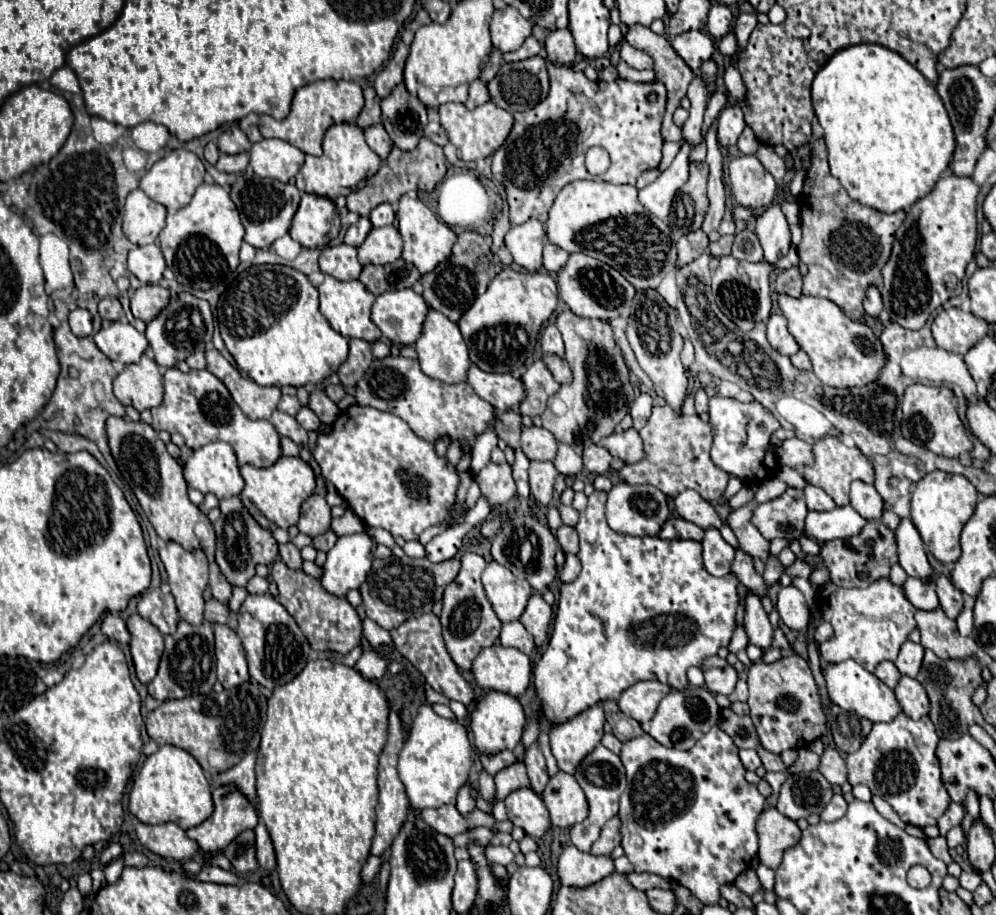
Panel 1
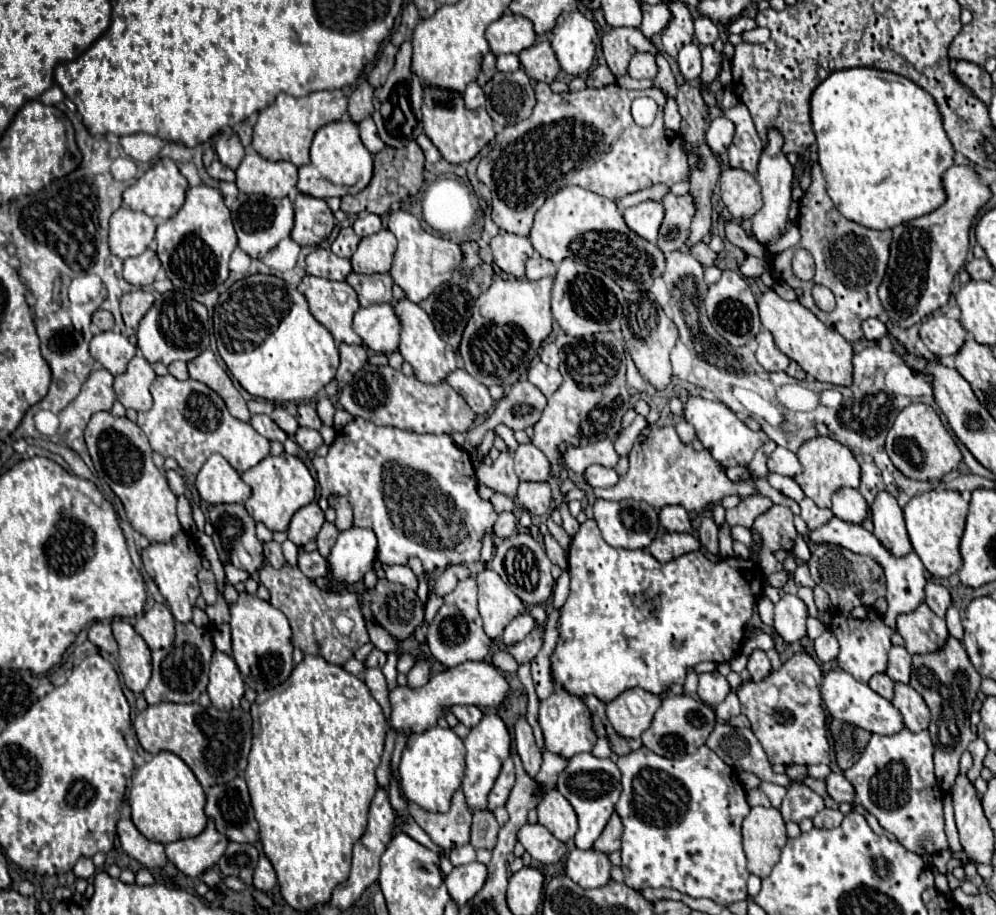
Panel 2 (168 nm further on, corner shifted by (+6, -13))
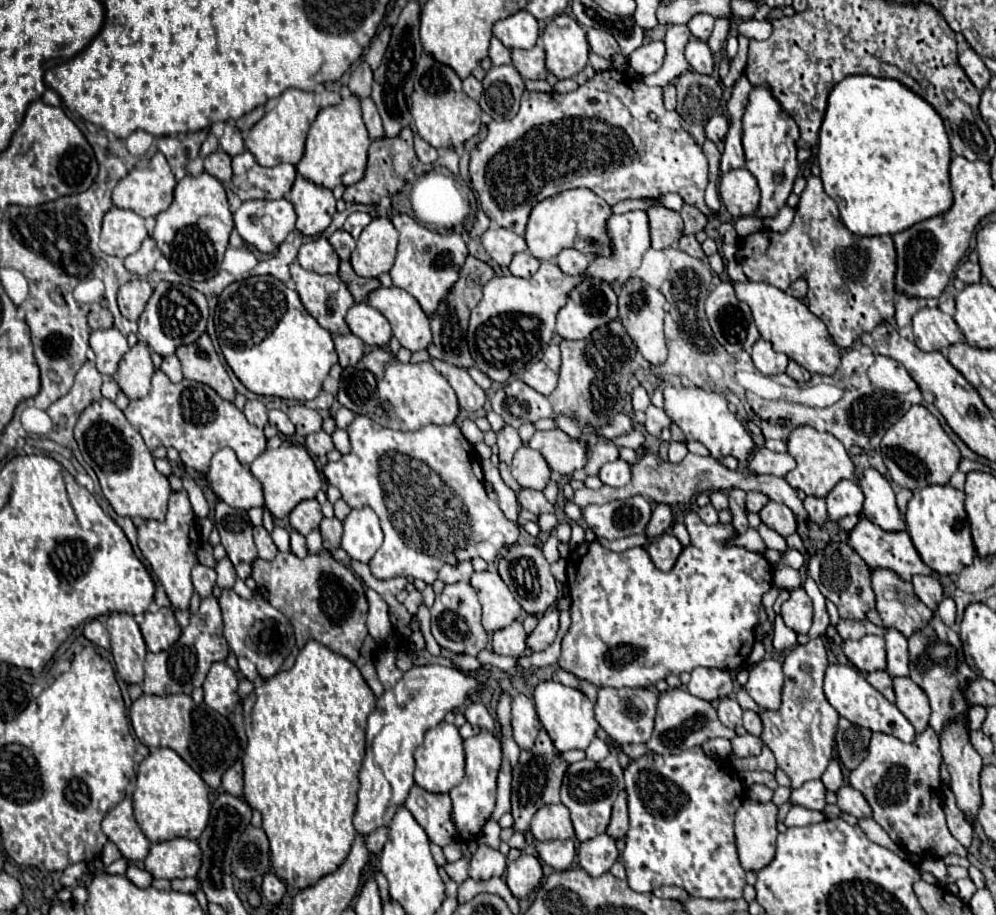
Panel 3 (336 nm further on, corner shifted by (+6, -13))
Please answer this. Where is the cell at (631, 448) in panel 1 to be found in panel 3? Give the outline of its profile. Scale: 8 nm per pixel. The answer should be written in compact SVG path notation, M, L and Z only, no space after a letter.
M536 431L526 447L542 453L552 471L560 475L572 475L588 461L588 447L566 435L564 431Z

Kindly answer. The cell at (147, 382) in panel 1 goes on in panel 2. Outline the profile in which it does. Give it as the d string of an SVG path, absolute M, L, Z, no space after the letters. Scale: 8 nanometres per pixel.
M134 357L124 375L114 377L114 393L116 401L120 401L126 409L148 411L152 405L150 385L156 379L150 363L144 357Z

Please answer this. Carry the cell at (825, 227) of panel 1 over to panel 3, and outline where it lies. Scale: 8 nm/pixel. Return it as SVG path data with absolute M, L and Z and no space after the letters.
M810 175L808 185L802 191L800 201L798 201L794 211L796 211L796 215L794 215L792 225L784 233L778 233L776 237L770 237L770 229L760 229L756 233L750 233L748 237L740 237L738 239L736 261L742 265L742 271L746 273L748 281L764 281L764 283L770 283L770 285L778 287L780 291L786 291L792 281L806 279L806 267L810 263L814 265L812 267L814 271L822 271L824 249L830 251L830 255L834 255L836 271L840 275L842 285L840 285L838 293L822 293L822 277L816 279L818 283L812 285L810 291L808 291L810 311L824 321L824 325L828 327L828 333L832 335L832 339L834 339L834 343L838 347L850 347L862 333L872 331L876 325L880 325L886 319L894 317L894 297L896 297L896 289L894 289L894 273L896 273L894 241L892 241L890 235L882 235L882 237L858 237L858 235L852 235L842 225L842 219L838 217L838 209L836 209L834 201L824 193L820 177L814 177L814 175Z

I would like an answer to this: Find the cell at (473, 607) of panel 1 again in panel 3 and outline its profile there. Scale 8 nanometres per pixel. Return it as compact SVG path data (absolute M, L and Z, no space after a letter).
M470 583L444 585L442 593L436 595L436 601L430 613L432 613L432 635L440 647L446 647L454 653L466 653L466 655L478 655L486 647L488 635L480 623L482 609L480 609L478 595Z

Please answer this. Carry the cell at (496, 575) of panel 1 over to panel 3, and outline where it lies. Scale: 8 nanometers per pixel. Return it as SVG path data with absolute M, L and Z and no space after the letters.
M486 569L482 573L474 573L470 585L478 593L482 605L482 625L486 633L494 633L512 625L522 609L512 597L506 583L500 579L496 569Z

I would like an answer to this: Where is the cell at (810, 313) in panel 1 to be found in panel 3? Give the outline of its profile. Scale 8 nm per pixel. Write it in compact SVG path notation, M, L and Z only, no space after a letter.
M734 281L734 291L738 293L740 301L746 301L752 309L754 323L760 331L760 337L770 341L774 351L780 351L788 355L788 359L796 361L810 373L820 373L820 375L830 375L836 371L840 365L840 355L838 349L826 329L826 325L810 313L810 309L794 299L792 295L768 285L768 283L738 283Z

